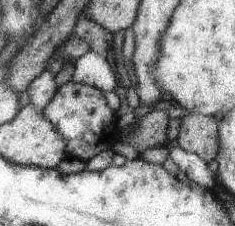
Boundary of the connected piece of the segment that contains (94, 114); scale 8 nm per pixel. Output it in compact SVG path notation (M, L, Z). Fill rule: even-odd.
M68 81L62 84L42 112L67 140L68 157L85 163L103 150L112 148L120 136L117 131L119 114L108 105L105 92L86 83Z

